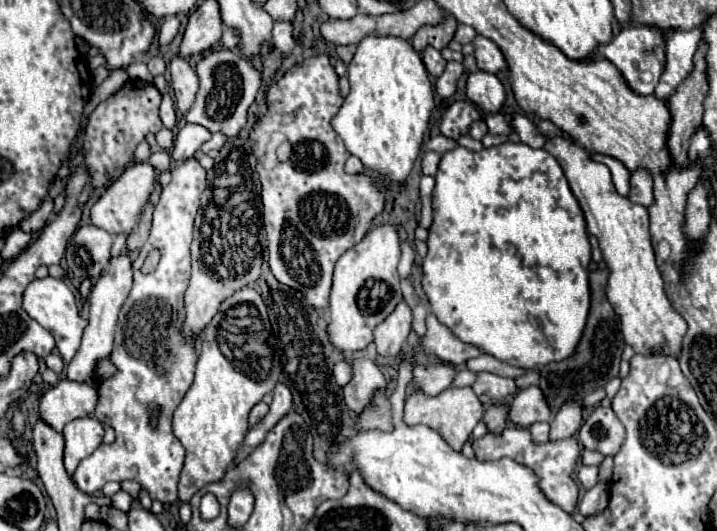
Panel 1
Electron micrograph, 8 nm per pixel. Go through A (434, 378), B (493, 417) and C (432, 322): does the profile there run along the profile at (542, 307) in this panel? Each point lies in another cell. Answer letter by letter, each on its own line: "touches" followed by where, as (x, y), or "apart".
A: apart
B: apart
C: touches (453, 331)

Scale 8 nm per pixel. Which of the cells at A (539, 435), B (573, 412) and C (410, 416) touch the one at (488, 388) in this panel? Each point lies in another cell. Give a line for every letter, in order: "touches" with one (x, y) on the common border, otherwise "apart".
A: apart
B: apart
C: touches (475, 392)

